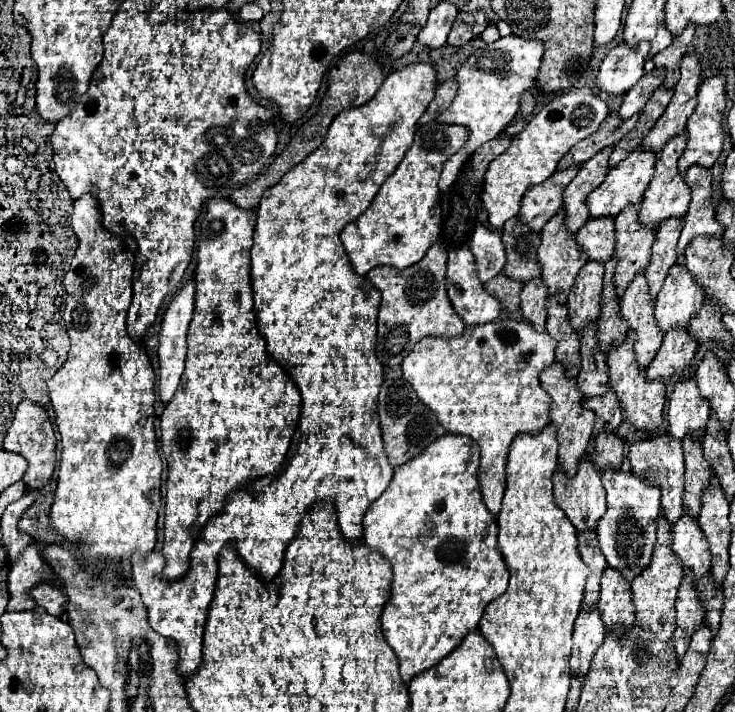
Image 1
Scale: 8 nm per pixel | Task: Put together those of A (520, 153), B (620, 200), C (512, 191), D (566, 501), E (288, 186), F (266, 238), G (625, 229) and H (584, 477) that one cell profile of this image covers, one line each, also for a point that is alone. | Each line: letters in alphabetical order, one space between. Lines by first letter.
A C
B
D H
E F
G

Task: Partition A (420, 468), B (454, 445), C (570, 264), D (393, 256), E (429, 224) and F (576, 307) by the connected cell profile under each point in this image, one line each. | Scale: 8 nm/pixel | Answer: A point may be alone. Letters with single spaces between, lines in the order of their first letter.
A B
C
D E
F

